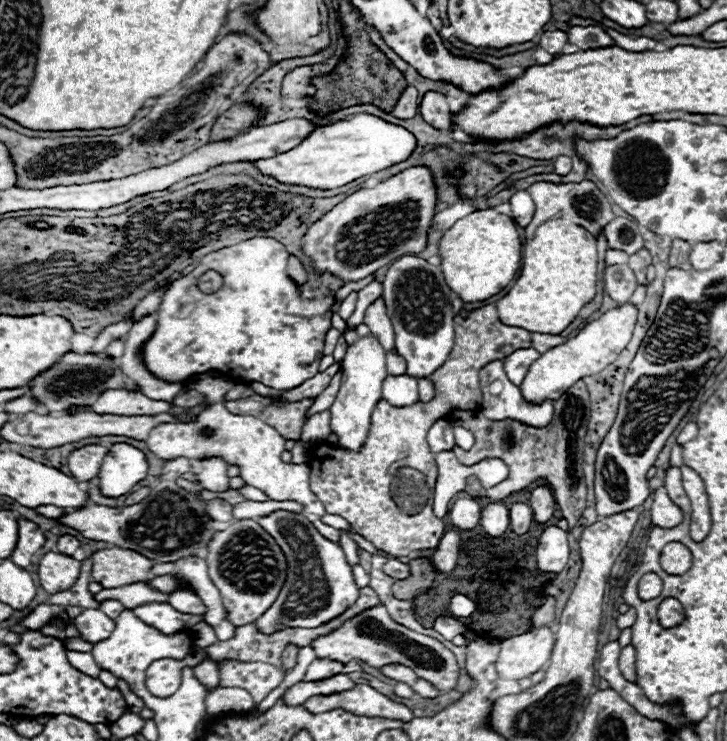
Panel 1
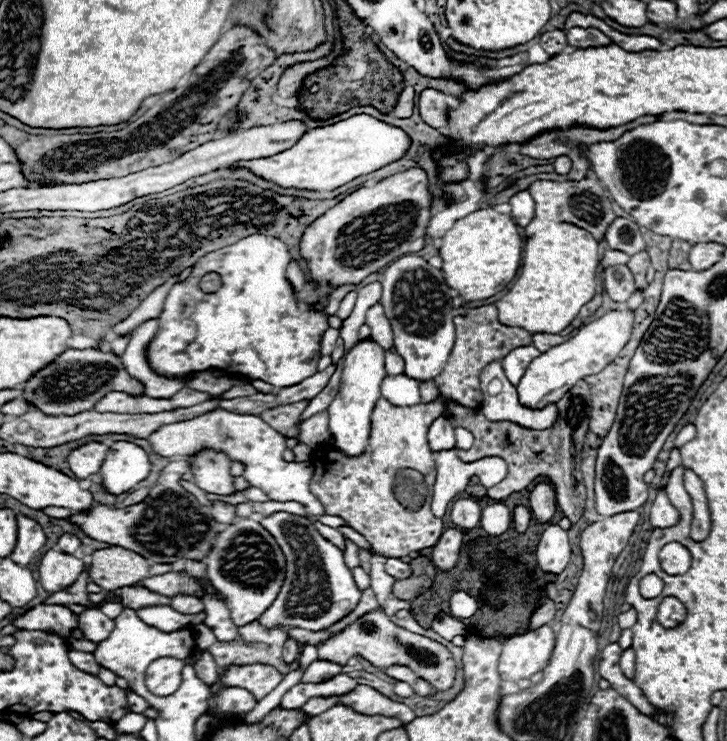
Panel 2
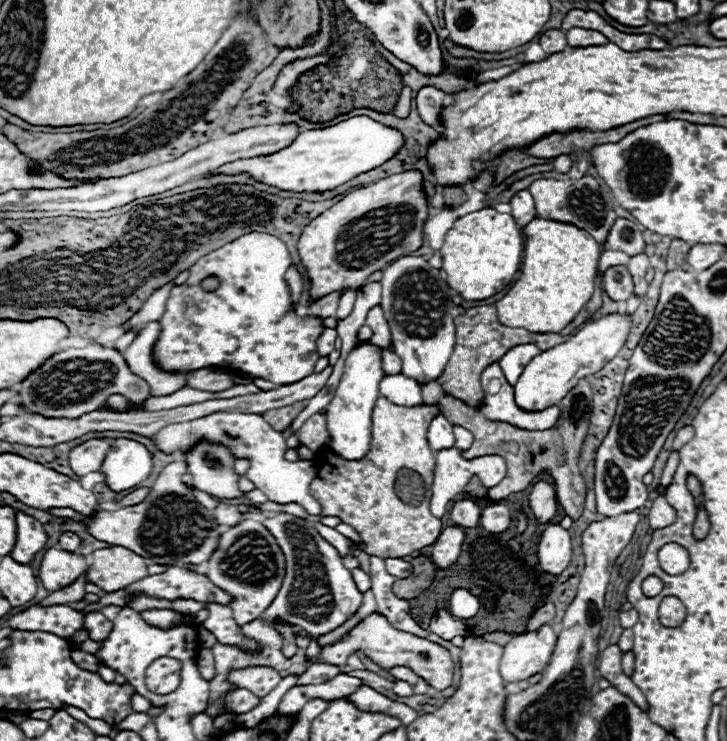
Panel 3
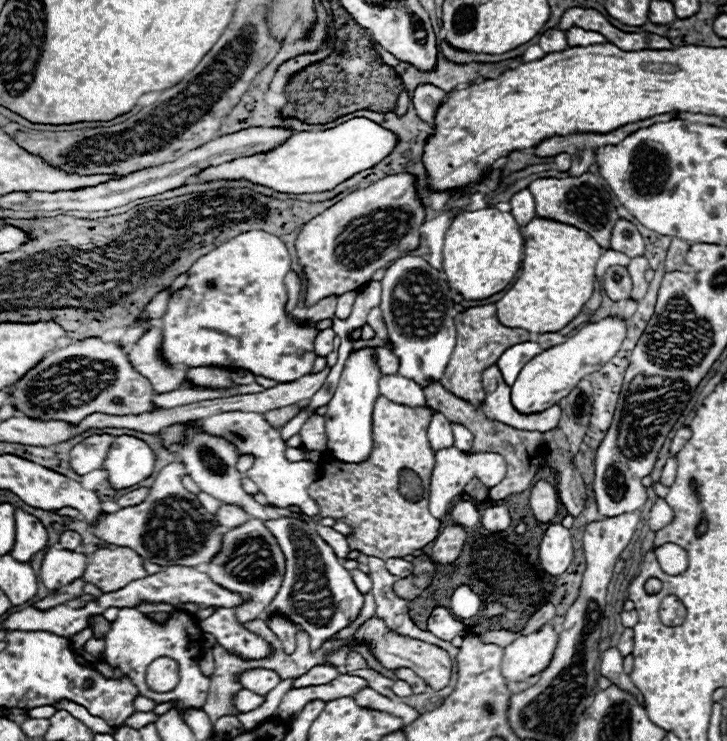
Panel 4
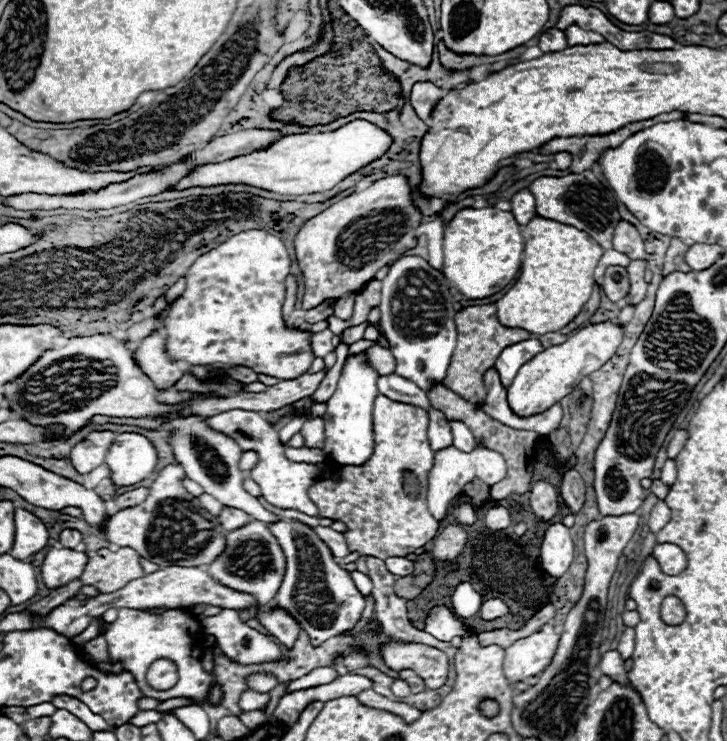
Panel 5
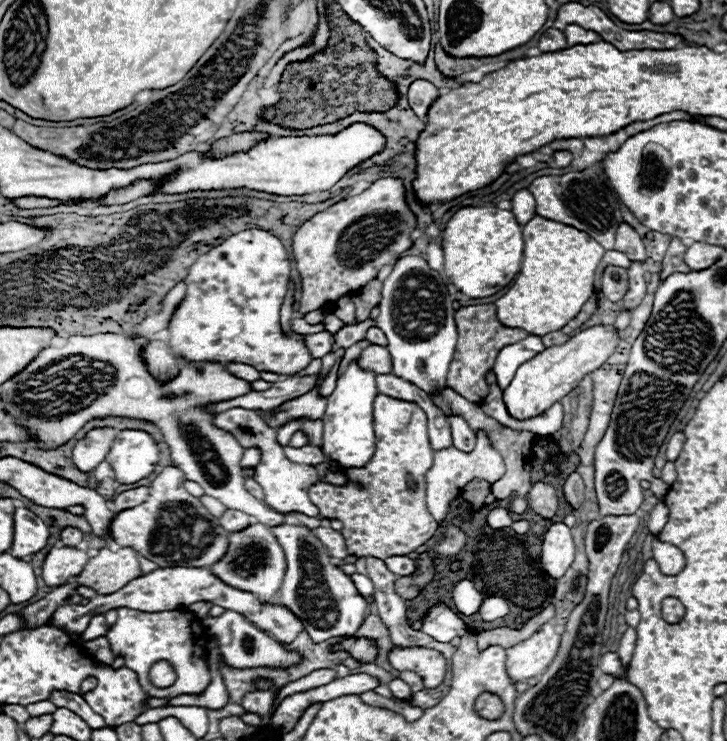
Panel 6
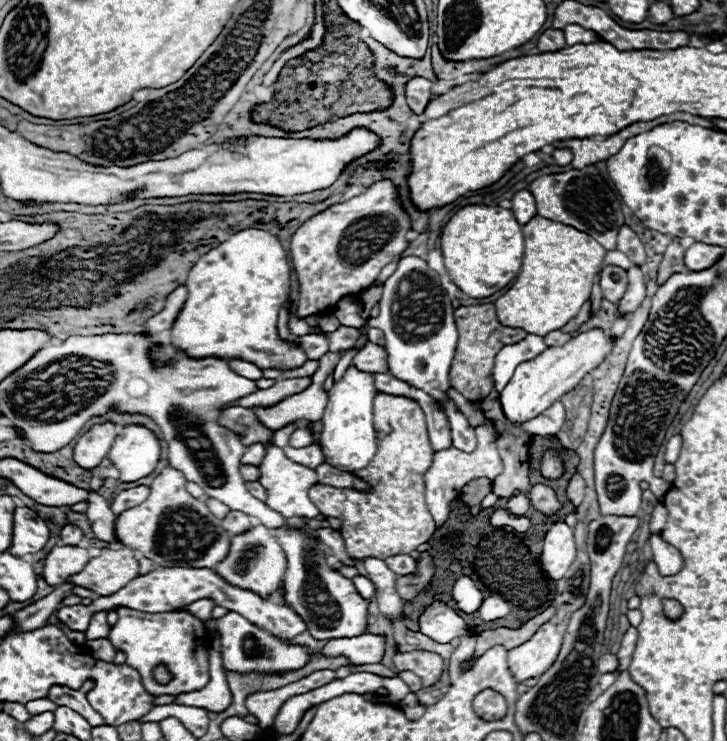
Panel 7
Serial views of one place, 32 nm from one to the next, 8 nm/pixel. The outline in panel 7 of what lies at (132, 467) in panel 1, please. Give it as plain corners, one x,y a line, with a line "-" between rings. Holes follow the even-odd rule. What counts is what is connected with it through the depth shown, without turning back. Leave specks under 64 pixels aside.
130,424
114,438
106,458
120,468
120,480
133,482
151,474
160,460
160,440
140,424

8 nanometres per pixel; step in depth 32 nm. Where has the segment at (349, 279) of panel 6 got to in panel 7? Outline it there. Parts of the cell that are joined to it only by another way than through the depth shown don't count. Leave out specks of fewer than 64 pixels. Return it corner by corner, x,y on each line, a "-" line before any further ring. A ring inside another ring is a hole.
380,180
372,184
364,194
348,202
336,204
312,216
308,222
304,222
290,240
292,268
296,270
298,284
300,284
296,316
308,318
312,314
328,314
344,296
354,296
354,298
360,296
360,292
366,290
378,278
380,270
406,250
408,246
406,232
410,230
410,226
412,226
410,218
398,202
398,188
390,180

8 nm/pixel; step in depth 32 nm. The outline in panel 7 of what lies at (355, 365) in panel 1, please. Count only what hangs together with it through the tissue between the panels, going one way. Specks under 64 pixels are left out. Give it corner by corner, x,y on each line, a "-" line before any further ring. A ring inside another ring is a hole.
350,366
342,380
338,380
328,396
328,404
322,416
322,432
320,432
320,450
324,454
324,462
342,470
354,472
366,468
376,454
376,430
372,418
372,402
378,390
374,390
372,374
368,378
358,378
362,372

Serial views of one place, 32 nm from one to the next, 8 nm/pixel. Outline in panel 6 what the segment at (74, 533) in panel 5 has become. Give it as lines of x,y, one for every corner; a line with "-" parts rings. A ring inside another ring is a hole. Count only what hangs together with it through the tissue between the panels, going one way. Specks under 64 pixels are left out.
66,526
60,532
60,540
62,540
64,546
78,546
82,542
82,538
84,538
84,534
78,528
72,528
72,526

